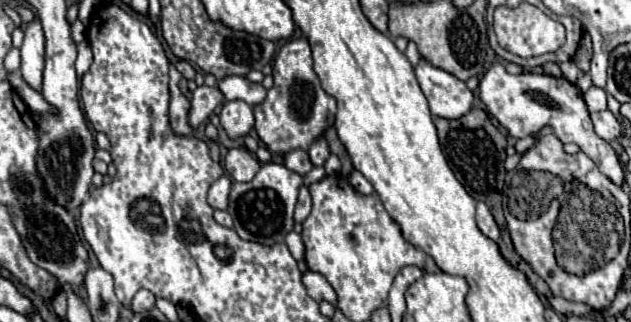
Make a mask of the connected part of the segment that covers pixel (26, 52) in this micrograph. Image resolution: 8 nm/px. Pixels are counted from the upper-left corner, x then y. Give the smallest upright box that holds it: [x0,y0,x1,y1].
[20,21,44,93]

